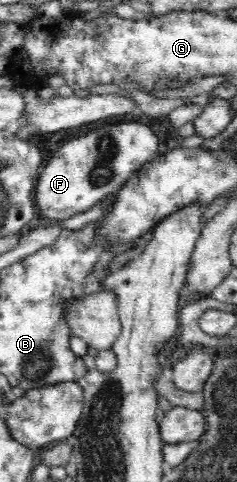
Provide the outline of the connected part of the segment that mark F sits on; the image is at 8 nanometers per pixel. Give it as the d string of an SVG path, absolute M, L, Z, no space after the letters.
M137 122L105 126L67 142L41 167L35 190L38 212L61 222L89 210L107 194L117 193L146 162L154 161L157 146L157 135Z

